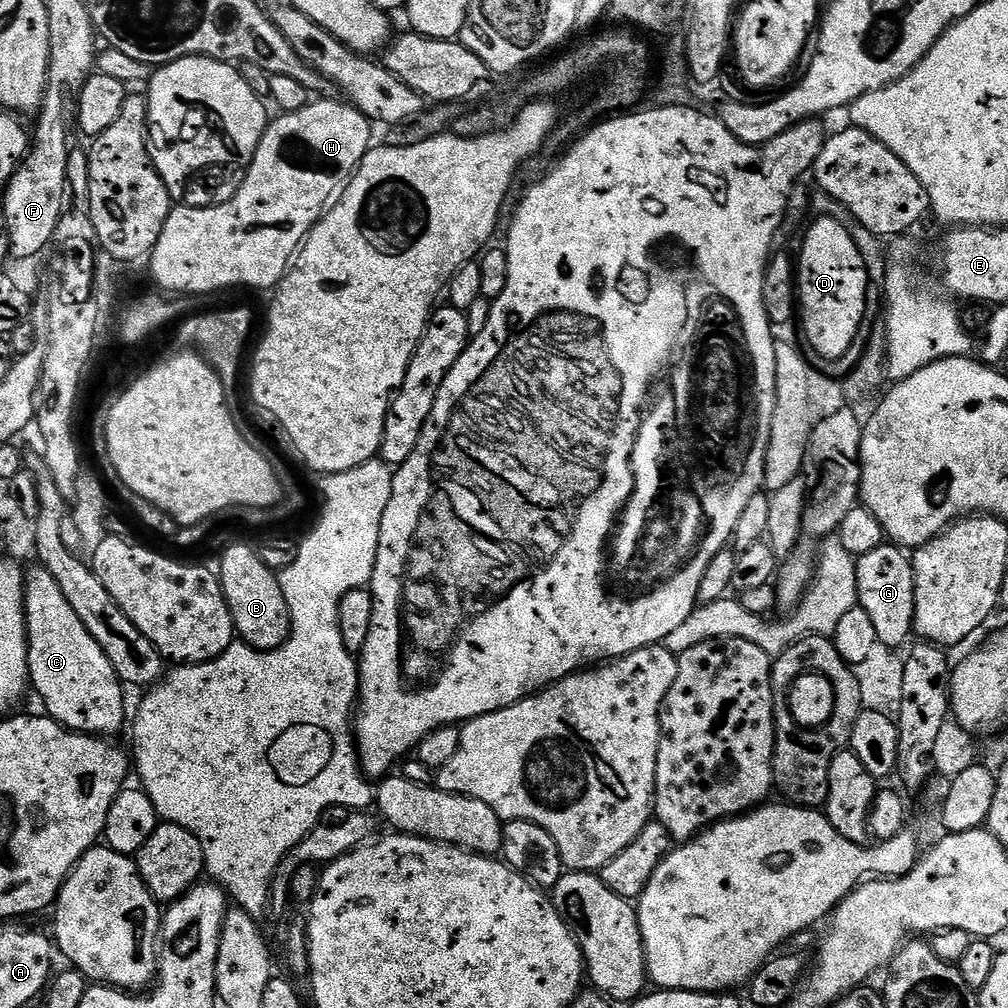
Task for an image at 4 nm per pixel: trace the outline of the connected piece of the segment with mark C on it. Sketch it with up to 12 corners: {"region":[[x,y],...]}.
{"region":[[41,566],[24,578],[28,678],[61,726],[112,738],[124,691]]}

